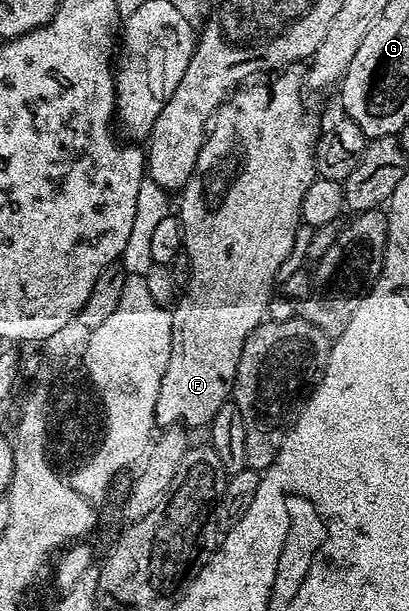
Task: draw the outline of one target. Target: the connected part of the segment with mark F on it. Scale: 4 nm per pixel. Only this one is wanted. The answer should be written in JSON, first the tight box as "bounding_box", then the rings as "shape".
{"bounding_box":[155,70,319,429],"shape":[[[283,70],[274,77],[271,84],[271,92],[259,82],[251,82],[231,93],[224,100],[217,111],[204,135],[203,145],[197,154],[195,169],[191,177],[184,182],[179,196],[179,209],[177,215],[183,227],[183,252],[191,263],[191,277],[187,283],[183,296],[176,302],[171,312],[171,353],[169,354],[169,366],[165,366],[165,378],[161,378],[161,390],[157,393],[157,410],[155,411],[155,423],[160,429],[186,426],[188,429],[210,425],[211,420],[221,410],[224,403],[229,400],[235,387],[235,375],[237,366],[241,362],[241,350],[253,334],[258,324],[264,323],[267,316],[267,307],[271,301],[271,293],[276,287],[278,271],[282,263],[290,256],[293,250],[294,235],[301,223],[301,201],[305,198],[305,190],[316,180],[315,174],[315,142],[319,138],[319,130],[316,121],[303,116],[303,104],[299,101],[299,95],[305,92],[305,84],[295,70]]]}

